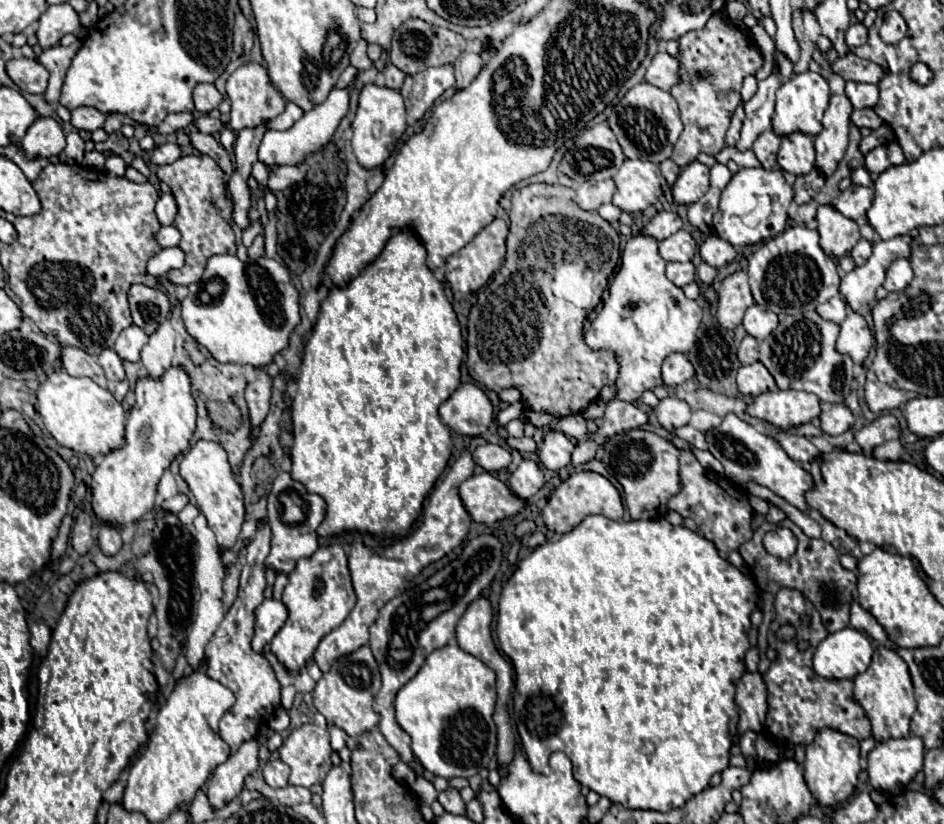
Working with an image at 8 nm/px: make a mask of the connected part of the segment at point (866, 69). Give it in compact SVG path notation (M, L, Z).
M853 52L839 58L837 62L831 64L833 72L839 74L843 80L853 80L853 82L867 82L867 84L877 84L879 82L879 66L855 56Z

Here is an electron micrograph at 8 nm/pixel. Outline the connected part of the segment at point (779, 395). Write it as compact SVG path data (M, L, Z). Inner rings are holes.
M773 390L759 394L749 406L747 414L773 424L779 430L801 426L821 414L817 396L799 390Z

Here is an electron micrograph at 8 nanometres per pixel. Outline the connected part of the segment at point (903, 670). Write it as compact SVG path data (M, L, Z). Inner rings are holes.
M877 644L871 666L867 668L867 672L855 676L853 682L855 682L853 696L869 716L875 742L883 742L889 738L907 738L909 722L917 708L917 702L913 696L913 684L905 660L899 654L891 652L889 648Z

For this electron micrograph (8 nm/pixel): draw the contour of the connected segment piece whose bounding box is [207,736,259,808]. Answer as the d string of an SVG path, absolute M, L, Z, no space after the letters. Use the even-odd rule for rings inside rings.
M259 736L245 740L227 762L213 770L207 782L207 796L213 808L223 808L245 788L245 778L259 768Z

